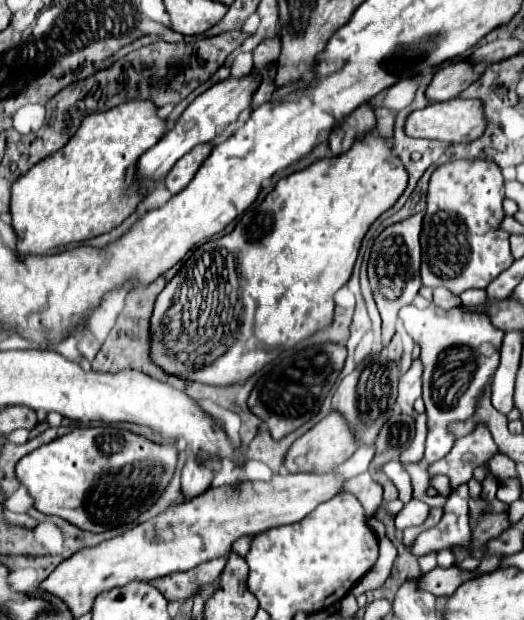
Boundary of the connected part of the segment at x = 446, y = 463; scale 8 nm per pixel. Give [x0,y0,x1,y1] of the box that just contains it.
[430,422,498,492]

